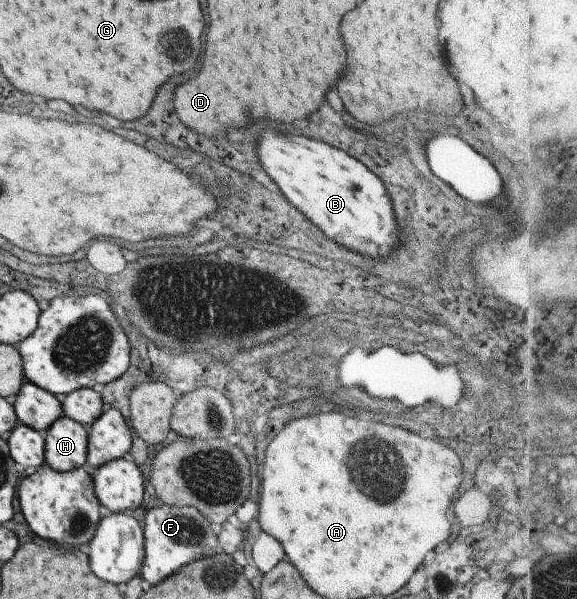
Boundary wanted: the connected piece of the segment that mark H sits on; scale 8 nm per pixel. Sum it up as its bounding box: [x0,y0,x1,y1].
[43,414,88,473]

